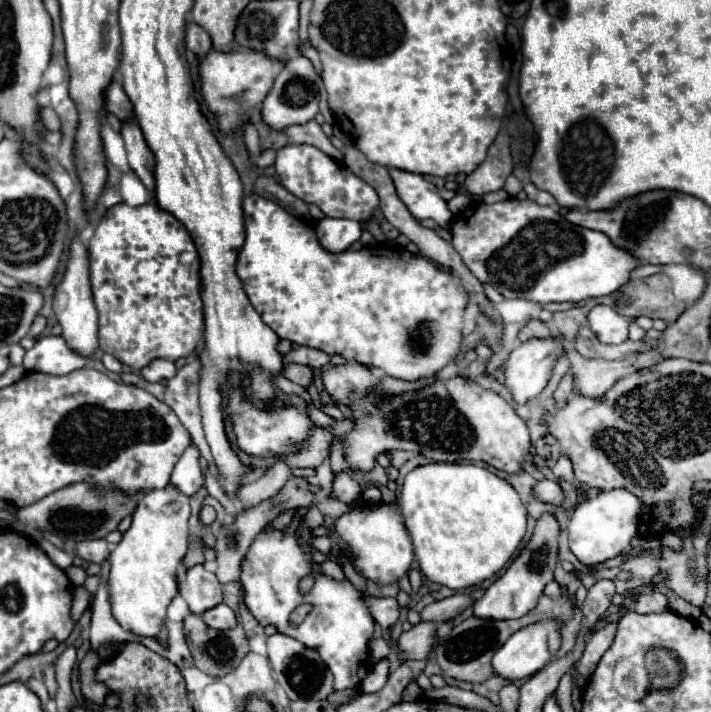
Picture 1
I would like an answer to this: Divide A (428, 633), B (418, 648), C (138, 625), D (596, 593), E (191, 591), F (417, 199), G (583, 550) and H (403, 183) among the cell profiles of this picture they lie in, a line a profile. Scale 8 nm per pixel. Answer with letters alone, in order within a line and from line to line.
A B
C
D
E
F H
G

